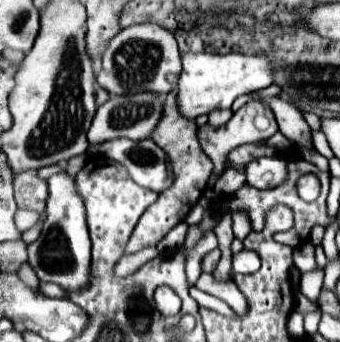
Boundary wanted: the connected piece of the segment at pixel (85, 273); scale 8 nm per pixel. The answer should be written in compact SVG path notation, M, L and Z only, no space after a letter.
M65 172L51 176L49 180L49 202L47 202L47 220L39 238L27 244L29 266L35 270L41 282L59 284L65 290L85 288L91 280L91 240L85 222L83 200L75 190L75 180Z

